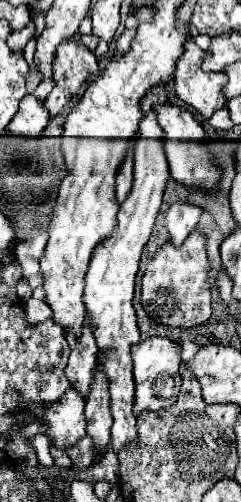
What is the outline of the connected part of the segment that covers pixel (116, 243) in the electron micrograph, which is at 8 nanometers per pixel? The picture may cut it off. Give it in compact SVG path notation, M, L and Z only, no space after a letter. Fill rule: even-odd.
M172 81L162 83L158 87L152 87L144 99L140 101L140 109L144 113L140 121L140 131L134 143L134 183L126 197L126 201L120 205L118 211L118 225L110 239L104 241L104 245L98 245L98 251L92 253L90 267L86 273L86 285L84 285L84 305L86 313L90 317L90 327L94 333L94 339L100 349L100 363L102 371L108 377L108 389L110 389L110 411L114 417L112 425L112 449L114 453L120 453L128 443L138 439L136 431L136 417L134 417L134 377L132 377L132 357L130 347L140 341L140 329L136 321L136 311L132 305L134 299L134 281L138 273L138 263L144 245L150 239L156 215L162 205L162 193L170 179L170 169L164 153L164 143L154 139L164 139L164 131L156 121L154 105L166 103L168 93L172 91Z

